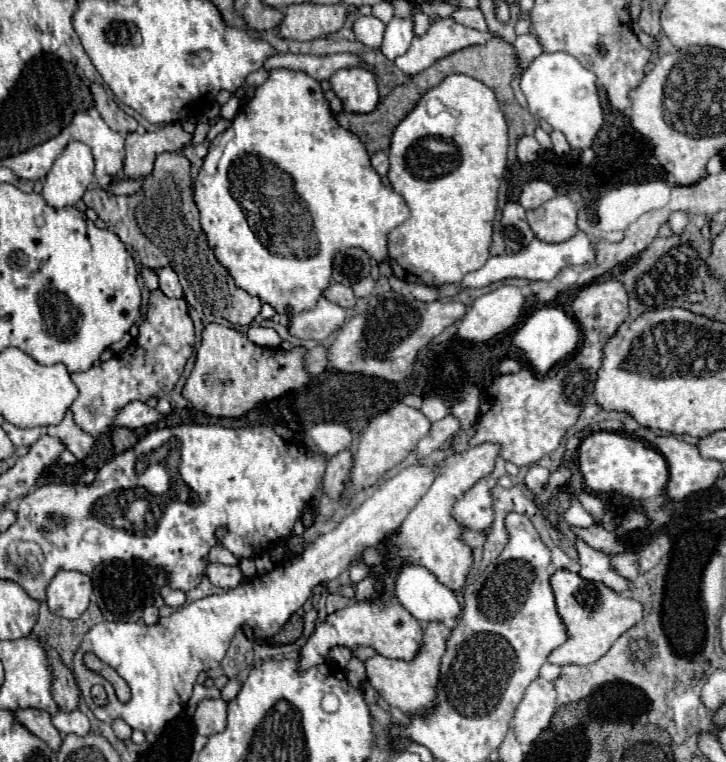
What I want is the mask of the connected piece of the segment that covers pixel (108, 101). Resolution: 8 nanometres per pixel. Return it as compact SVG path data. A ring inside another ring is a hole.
M92 84L90 86L92 90L92 96L94 96L94 104L96 104L96 110L100 112L100 116L104 118L104 122L116 130L116 132L122 132L122 134L128 134L128 132L134 132L138 128L138 122L128 116L108 94L106 90L100 86L100 84Z

